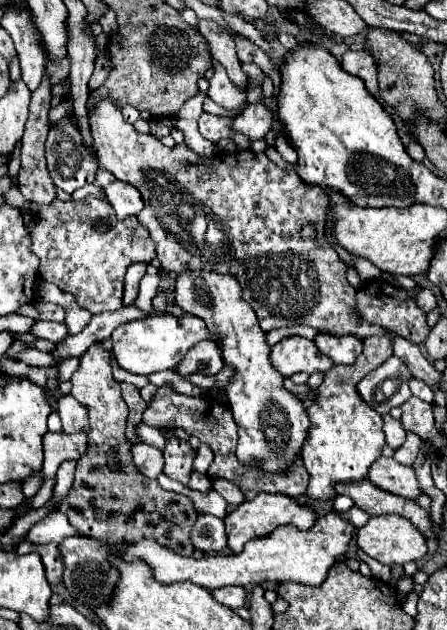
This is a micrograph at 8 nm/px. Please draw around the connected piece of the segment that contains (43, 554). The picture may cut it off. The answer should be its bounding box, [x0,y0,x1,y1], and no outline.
[16,540,64,584]

